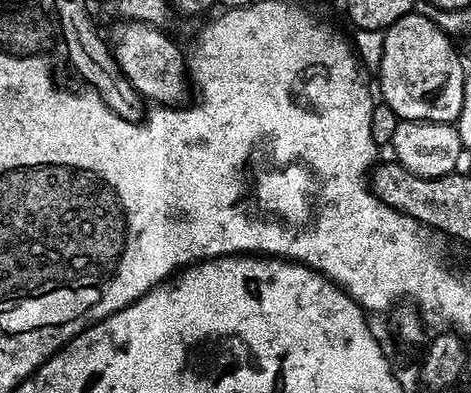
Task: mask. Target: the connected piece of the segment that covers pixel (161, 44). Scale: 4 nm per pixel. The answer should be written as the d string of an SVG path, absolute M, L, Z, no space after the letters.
M140 20L116 23L120 24L113 26L112 36L110 32L112 57L118 62L122 74L126 74L134 90L138 90L145 101L153 102L158 106L183 105L190 96L185 49L180 49L164 33L163 27L143 24Z

